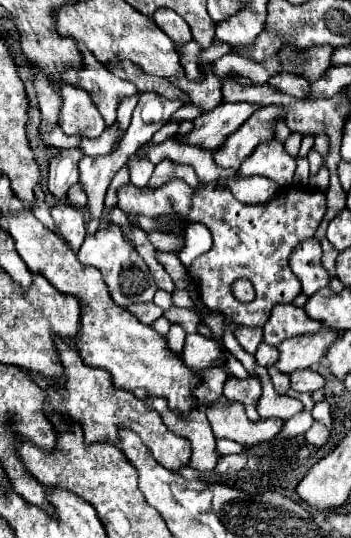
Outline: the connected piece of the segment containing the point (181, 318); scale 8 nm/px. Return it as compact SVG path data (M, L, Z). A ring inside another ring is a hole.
M172 305L168 311L164 311L164 317L170 319L172 323L182 325L186 333L198 331L198 325L200 325L200 315L194 309L184 309L184 307L174 307Z

